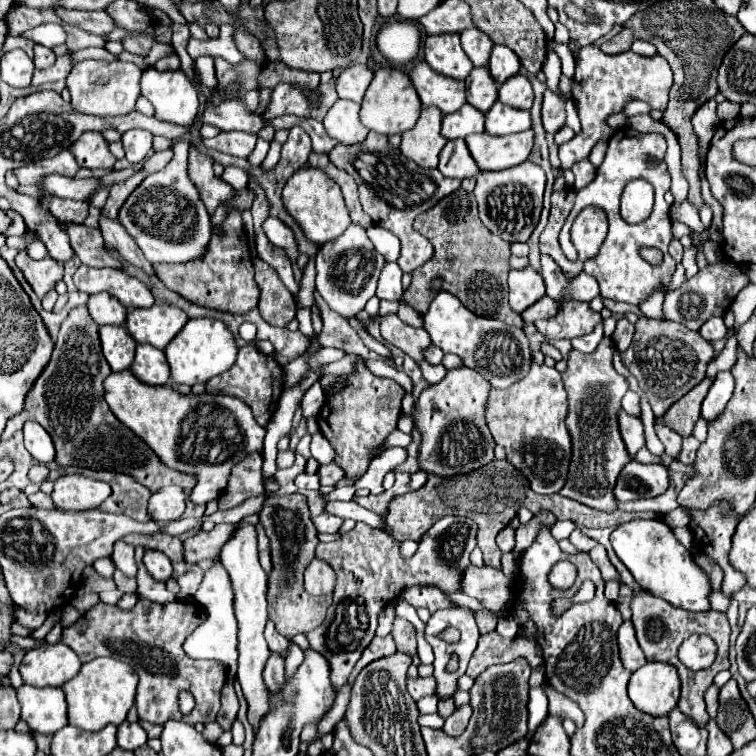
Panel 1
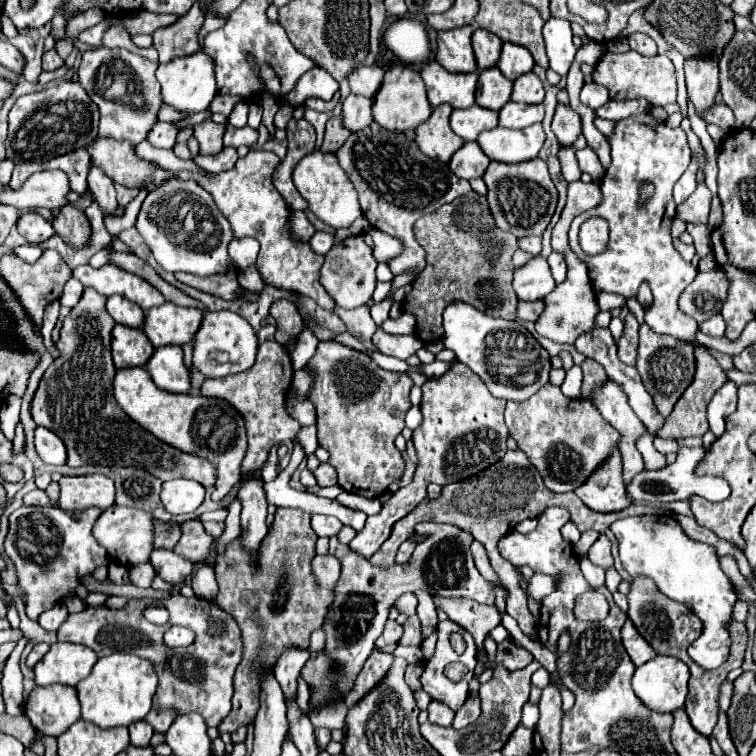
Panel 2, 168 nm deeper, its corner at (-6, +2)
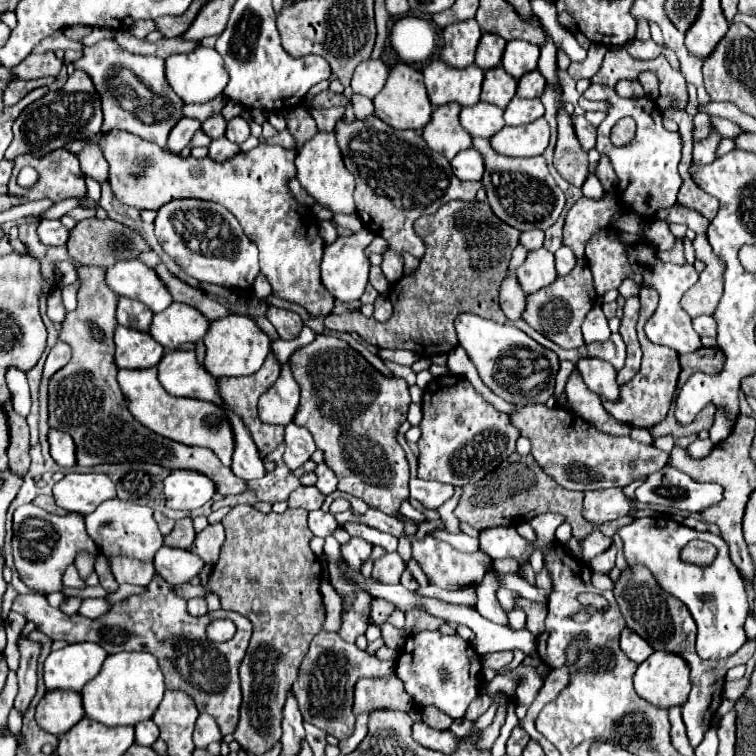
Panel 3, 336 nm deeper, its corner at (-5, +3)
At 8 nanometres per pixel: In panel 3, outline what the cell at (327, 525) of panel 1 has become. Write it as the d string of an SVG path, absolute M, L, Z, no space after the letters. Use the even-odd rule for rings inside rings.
M313 510L313 512L309 512L309 528L315 536L325 538L325 536L331 536L339 528L339 524L331 512Z

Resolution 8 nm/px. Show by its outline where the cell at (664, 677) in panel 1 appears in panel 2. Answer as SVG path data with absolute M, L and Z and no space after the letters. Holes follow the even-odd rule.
M656 655L648 663L636 667L632 689L638 699L652 711L676 711L684 707L688 693L688 665L676 657Z

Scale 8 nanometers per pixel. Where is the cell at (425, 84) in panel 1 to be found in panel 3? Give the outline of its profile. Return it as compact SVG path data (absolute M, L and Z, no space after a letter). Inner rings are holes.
M431 60L425 70L425 86L433 106L457 102L461 106L473 106L479 102L483 70L475 64L467 68L451 68L443 60Z

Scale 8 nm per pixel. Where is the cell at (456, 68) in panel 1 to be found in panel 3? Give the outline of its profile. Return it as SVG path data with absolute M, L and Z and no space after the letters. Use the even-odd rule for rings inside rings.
M475 20L451 24L443 30L441 60L453 68L467 68L475 60L475 48L481 38L481 28Z

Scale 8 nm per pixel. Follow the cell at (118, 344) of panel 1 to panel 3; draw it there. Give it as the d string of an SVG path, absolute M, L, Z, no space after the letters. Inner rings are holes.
M117 326L115 330L115 364L117 368L151 368L163 356L163 348L147 334Z

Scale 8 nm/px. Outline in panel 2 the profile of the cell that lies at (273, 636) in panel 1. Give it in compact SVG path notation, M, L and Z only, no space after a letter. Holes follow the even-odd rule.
M292 647L292 649L286 649L282 653L282 657L278 659L276 669L274 669L274 677L280 681L280 687L284 691L284 699L296 697L296 691L298 691L298 673L304 667L304 663L308 661L308 657L310 657L308 651Z

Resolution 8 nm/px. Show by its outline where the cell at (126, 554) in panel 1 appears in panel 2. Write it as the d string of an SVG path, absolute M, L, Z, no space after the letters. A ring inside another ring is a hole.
M110 505L102 515L98 517L94 529L92 529L94 539L106 549L110 561L132 567L138 563L146 563L152 553L152 539L154 539L154 523L152 523L152 513L136 509L136 507L122 507L122 505Z

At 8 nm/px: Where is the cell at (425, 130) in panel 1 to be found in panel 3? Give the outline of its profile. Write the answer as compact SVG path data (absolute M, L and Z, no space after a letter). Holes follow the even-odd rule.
M455 102L437 106L429 124L423 128L423 140L427 146L443 154L447 160L453 160L457 152L471 148L473 142L473 138L459 128L459 110L461 106Z

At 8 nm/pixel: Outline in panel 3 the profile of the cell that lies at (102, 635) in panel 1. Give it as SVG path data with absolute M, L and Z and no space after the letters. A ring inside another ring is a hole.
M159 574L149 582L147 592L141 596L129 596L113 608L91 620L81 614L67 616L59 608L49 606L47 596L43 594L19 594L13 602L15 612L23 614L29 622L37 624L51 640L65 640L65 642L95 642L105 648L107 654L117 654L123 650L137 650L137 652L151 652L161 666L165 676L167 690L183 690L187 692L199 712L207 712L215 718L221 734L231 734L239 720L239 704L241 704L241 688L239 688L239 664L245 656L249 638L251 638L251 622L227 610L207 612L205 616L191 616L187 612L187 600L175 596L171 592L171 584L167 584ZM215 618L229 618L237 624L237 634L223 644L209 642L205 636L205 626ZM161 632L167 632L165 642L161 644Z

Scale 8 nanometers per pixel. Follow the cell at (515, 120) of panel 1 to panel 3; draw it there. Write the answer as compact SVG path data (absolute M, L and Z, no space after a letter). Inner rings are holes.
M515 96L509 106L505 108L505 124L507 126L521 126L521 124L529 124L537 118L543 116L543 104L541 100L525 100Z

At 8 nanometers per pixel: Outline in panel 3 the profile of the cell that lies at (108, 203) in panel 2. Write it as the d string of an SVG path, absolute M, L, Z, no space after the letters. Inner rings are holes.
M87 146L83 148L79 154L79 162L81 162L81 170L85 176L91 176L93 180L97 180L99 184L101 182L107 182L109 178L109 164L107 160L103 158L99 146Z

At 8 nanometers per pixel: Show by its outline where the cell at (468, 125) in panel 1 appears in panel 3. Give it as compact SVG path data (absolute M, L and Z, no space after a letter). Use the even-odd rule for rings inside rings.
M477 102L475 106L463 108L459 114L459 122L473 138L491 138L505 126L503 110L487 102Z

